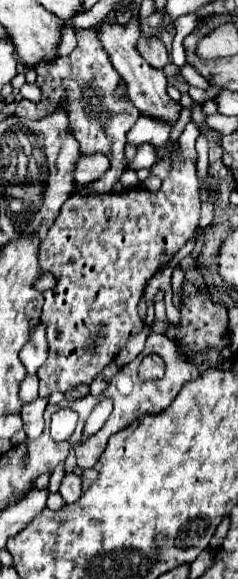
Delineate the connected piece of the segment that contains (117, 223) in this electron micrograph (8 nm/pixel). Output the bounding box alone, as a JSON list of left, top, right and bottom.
[38,119,200,397]

